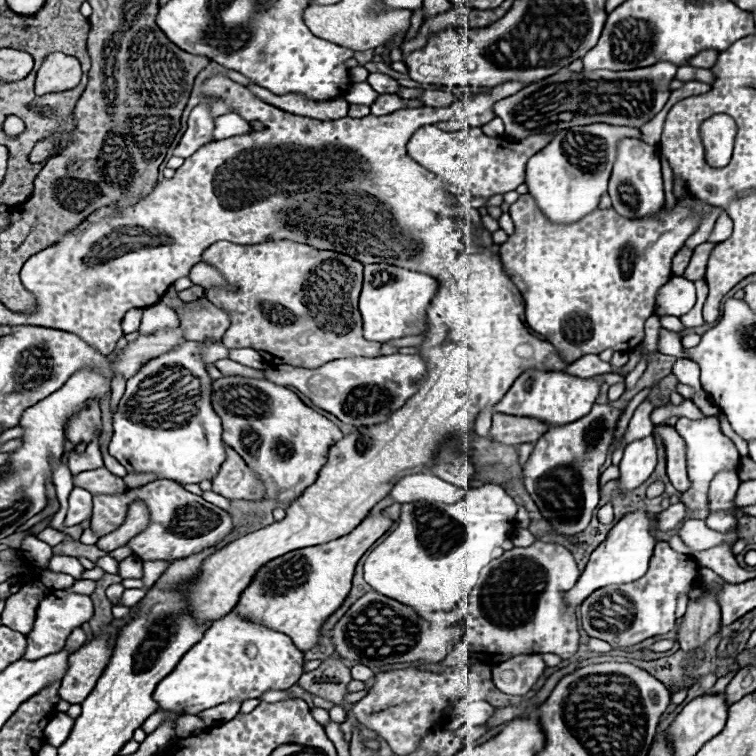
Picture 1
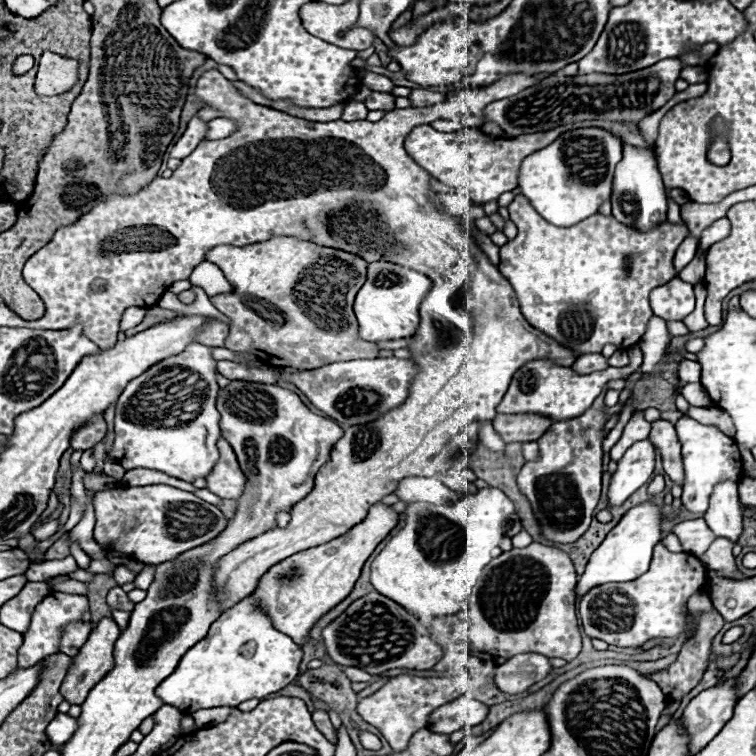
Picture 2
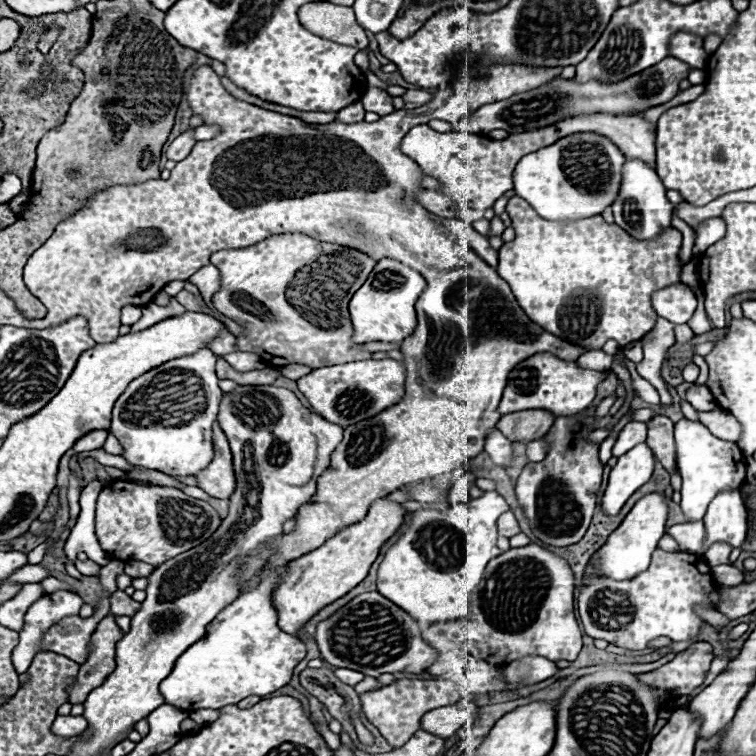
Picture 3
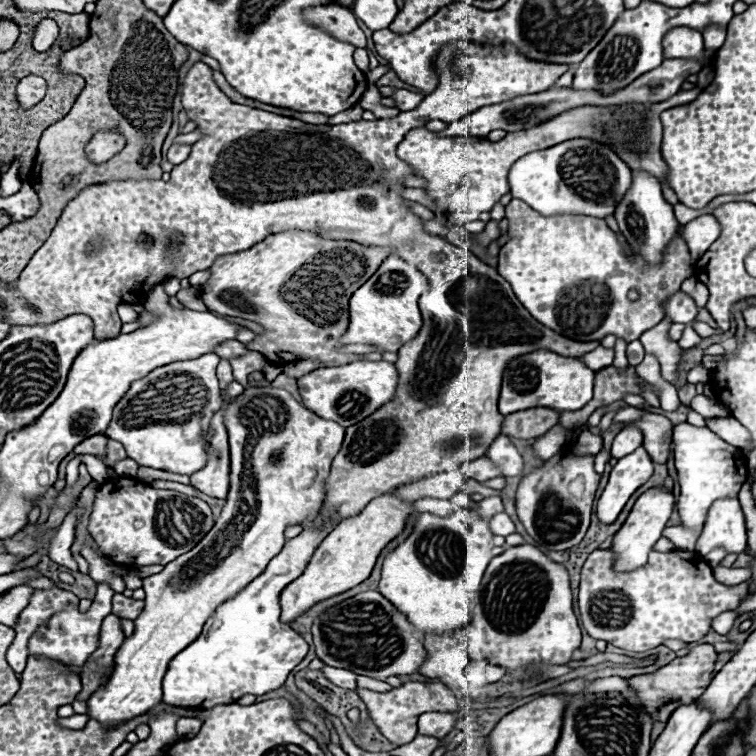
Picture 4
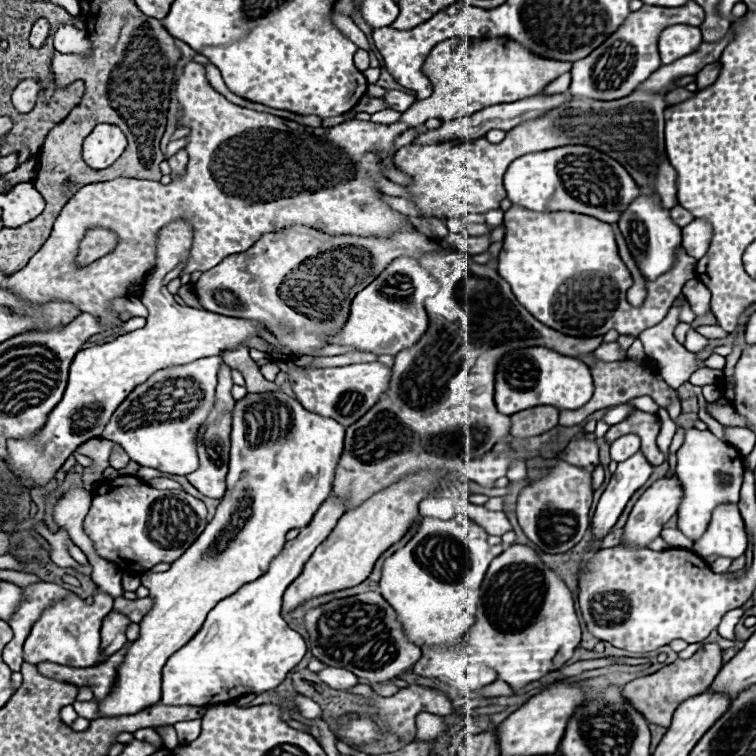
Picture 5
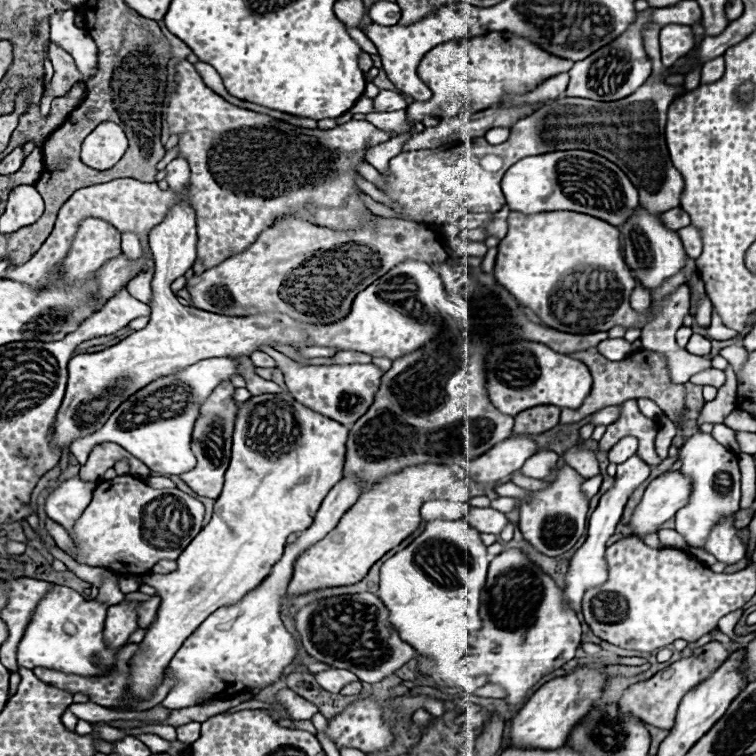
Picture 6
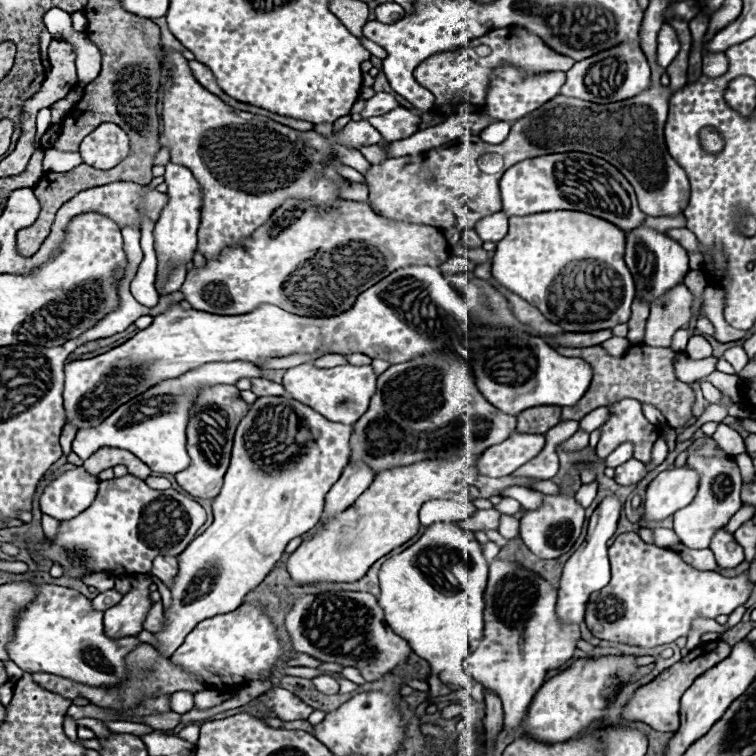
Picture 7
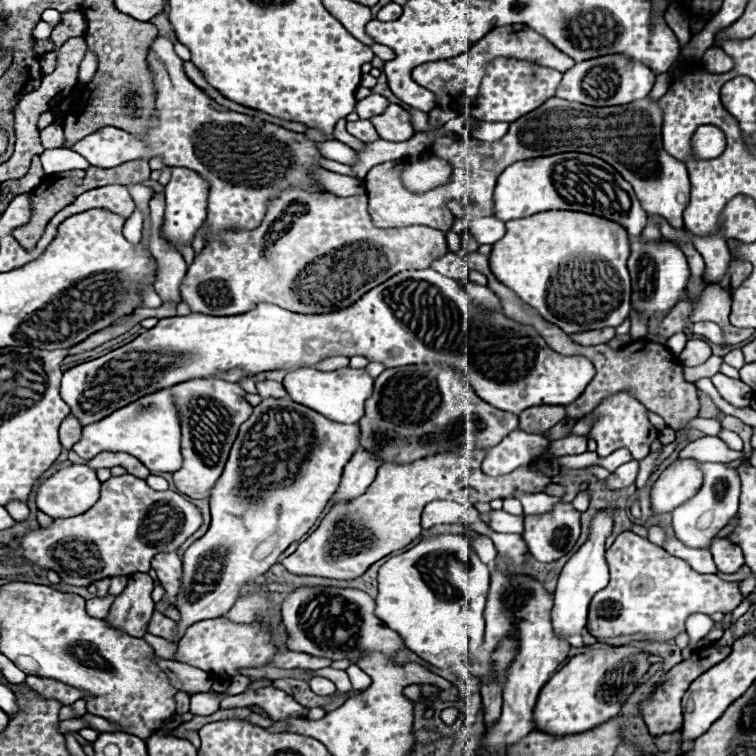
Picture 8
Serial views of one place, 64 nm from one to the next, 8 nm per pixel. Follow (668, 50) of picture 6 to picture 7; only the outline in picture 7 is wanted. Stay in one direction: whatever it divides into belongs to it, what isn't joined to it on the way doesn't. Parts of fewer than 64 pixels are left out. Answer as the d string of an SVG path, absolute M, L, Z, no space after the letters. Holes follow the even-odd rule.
M662 26L662 30L658 32L658 64L662 68L668 68L670 62L678 56L680 52L680 40L678 34L672 26Z

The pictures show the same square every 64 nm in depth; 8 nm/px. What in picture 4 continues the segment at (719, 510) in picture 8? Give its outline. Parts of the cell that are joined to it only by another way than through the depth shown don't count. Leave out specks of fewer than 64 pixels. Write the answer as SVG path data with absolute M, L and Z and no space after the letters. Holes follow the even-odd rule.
M688 422L674 426L672 440L676 444L674 460L676 460L676 470L680 476L680 486L682 486L682 494L676 504L680 518L682 518L682 526L700 530L708 516L708 508L714 500L726 498L726 496L736 496L740 492L740 488L746 480L744 452L740 448L720 440L706 426L698 428Z

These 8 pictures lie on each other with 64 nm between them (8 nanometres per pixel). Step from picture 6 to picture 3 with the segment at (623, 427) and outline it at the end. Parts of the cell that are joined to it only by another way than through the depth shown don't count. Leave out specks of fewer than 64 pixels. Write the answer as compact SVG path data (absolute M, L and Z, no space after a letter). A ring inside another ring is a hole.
M654 416L648 422L648 446L662 466L672 474L678 472L676 466L676 442L674 442L674 422L666 416Z

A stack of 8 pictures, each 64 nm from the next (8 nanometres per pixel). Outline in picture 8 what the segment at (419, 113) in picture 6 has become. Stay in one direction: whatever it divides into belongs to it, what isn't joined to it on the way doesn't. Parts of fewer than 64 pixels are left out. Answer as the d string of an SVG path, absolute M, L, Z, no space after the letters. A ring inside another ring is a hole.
M502 26L490 30L482 40L478 40L468 52L446 58L446 60L432 60L422 66L416 66L412 70L412 78L420 84L426 86L430 92L436 94L436 104L442 110L454 110L454 112L466 112L476 104L476 96L480 90L480 82L486 72L486 64L490 64L494 58L518 58L518 60L528 60L538 66L554 68L560 72L570 70L576 62L570 60L570 56L558 52L546 38L542 38L538 32L526 26Z

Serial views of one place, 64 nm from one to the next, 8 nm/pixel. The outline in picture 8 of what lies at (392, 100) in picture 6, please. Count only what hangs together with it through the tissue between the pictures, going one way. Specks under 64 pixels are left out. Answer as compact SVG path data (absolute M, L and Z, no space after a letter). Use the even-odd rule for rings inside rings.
M370 94L368 98L360 100L356 104L356 112L360 118L372 118L372 116L378 116L378 112L384 112L386 110L386 104L390 104L384 96L380 94Z

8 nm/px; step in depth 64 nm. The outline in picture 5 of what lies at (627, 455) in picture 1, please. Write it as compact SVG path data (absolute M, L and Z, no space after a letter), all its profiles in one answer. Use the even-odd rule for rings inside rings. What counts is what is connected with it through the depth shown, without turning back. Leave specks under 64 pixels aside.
M636 452L634 456L618 464L616 472L610 478L610 484L600 496L600 502L592 518L592 528L596 536L608 534L608 530L616 524L618 516L622 514L630 496L650 478L650 474L652 464L646 460L642 452Z

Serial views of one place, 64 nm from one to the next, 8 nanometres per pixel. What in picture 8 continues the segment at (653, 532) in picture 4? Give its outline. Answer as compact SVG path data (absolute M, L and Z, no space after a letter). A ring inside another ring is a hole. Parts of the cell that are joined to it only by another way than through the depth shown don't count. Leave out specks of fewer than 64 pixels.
M676 460L670 464L650 490L650 508L654 514L668 514L688 502L702 486L702 470L696 462Z

